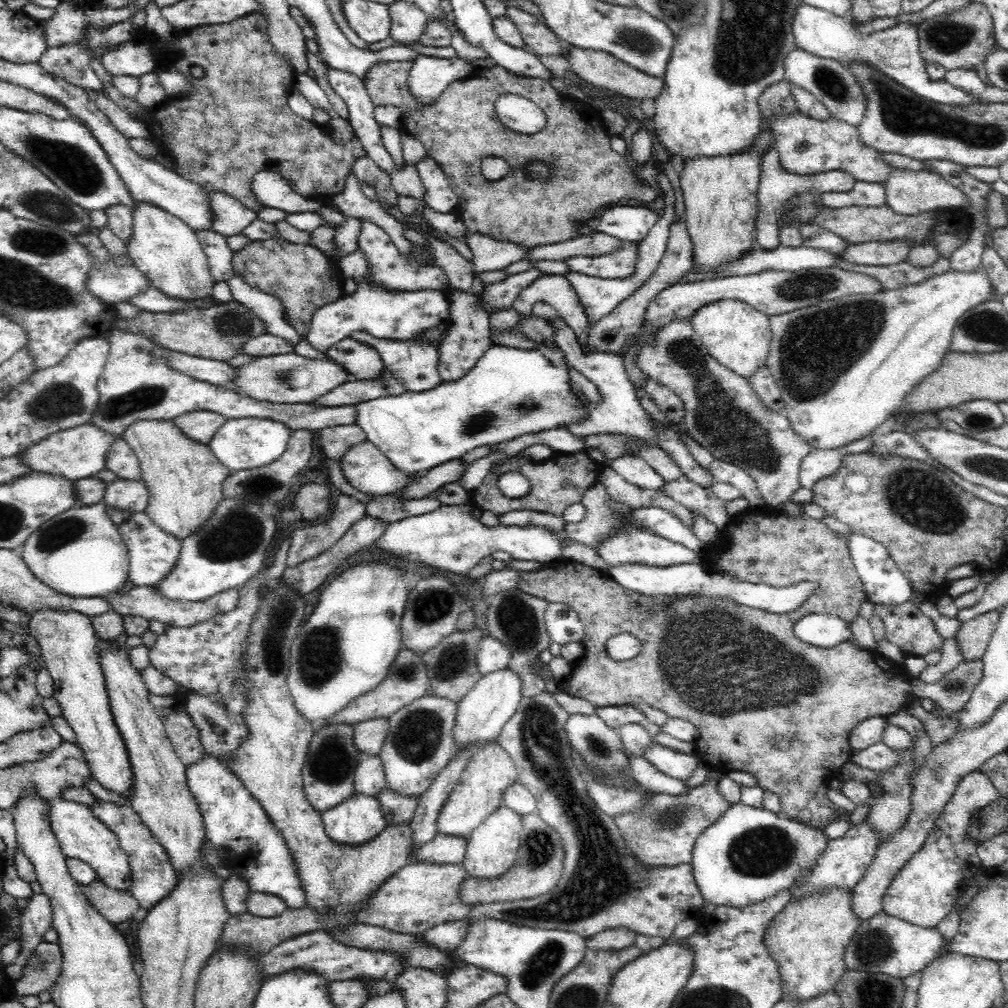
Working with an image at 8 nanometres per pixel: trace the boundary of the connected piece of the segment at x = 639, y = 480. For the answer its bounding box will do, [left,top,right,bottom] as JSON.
[611,455,665,491]

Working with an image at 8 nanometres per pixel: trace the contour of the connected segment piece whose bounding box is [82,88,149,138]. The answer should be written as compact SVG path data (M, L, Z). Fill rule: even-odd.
M82 88L86 97L98 107L106 117L125 137L149 138L149 130L141 121L131 118L125 111L121 110L109 97L102 92L94 92L90 88Z

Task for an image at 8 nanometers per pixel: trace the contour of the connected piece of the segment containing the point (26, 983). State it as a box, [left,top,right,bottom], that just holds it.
[13,941,63,998]

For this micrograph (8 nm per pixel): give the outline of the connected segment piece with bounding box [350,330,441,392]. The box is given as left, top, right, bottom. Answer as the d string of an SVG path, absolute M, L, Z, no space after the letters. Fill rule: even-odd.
M354 330L350 336L358 342L363 342L375 348L380 353L385 370L391 372L396 378L399 378L404 383L408 392L430 390L432 386L436 386L441 380L437 371L440 342L431 342L429 338L424 337L425 331L420 331L413 338L402 338L402 340L376 338L365 330Z

